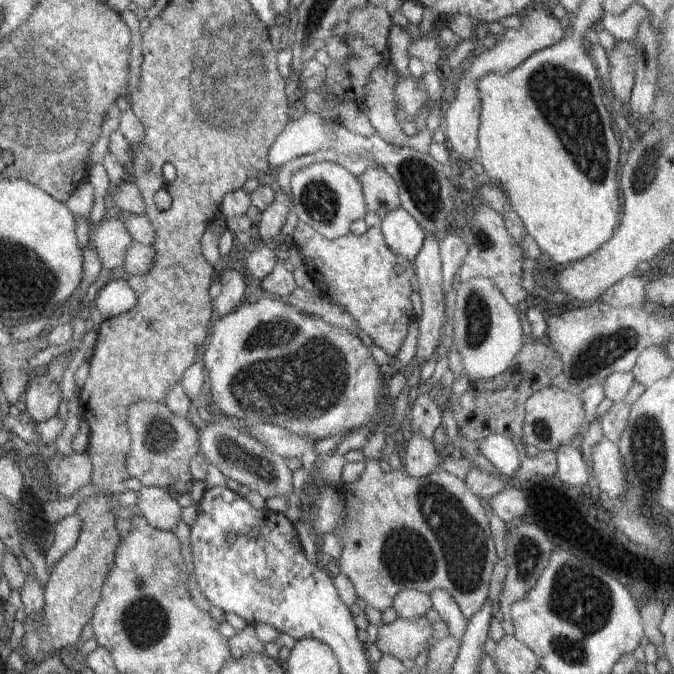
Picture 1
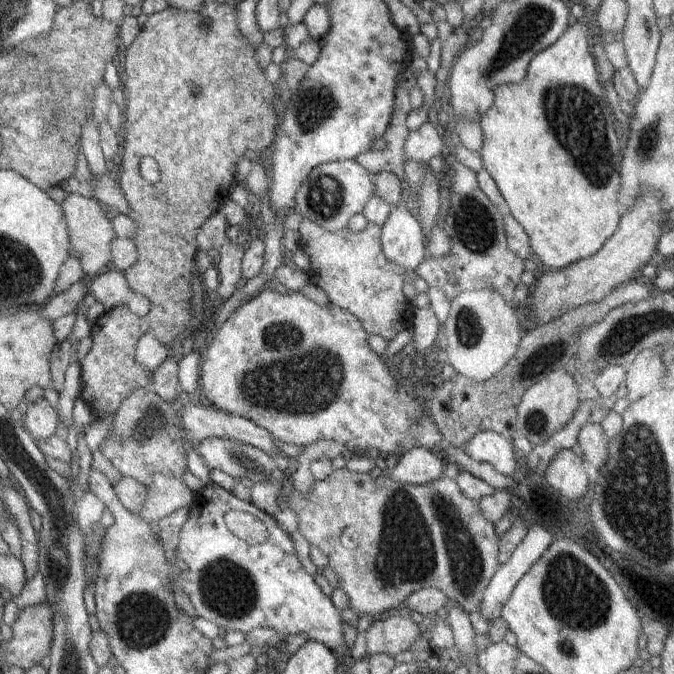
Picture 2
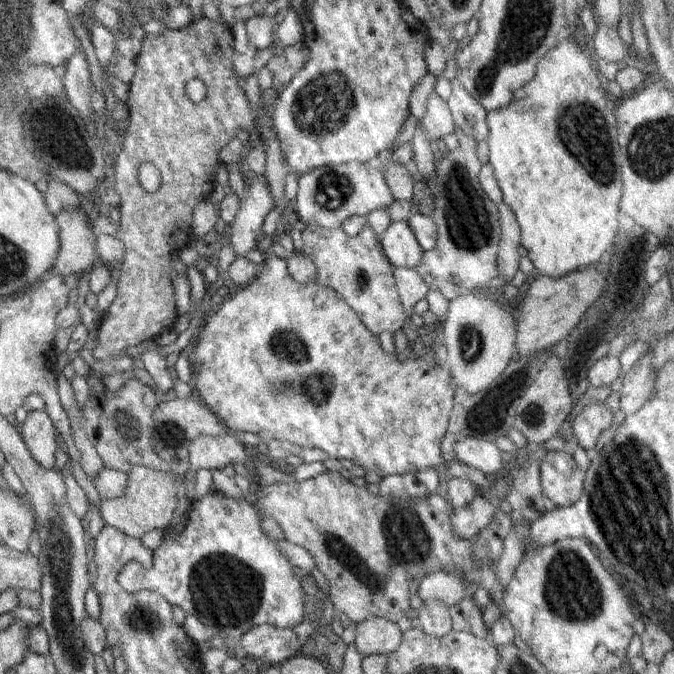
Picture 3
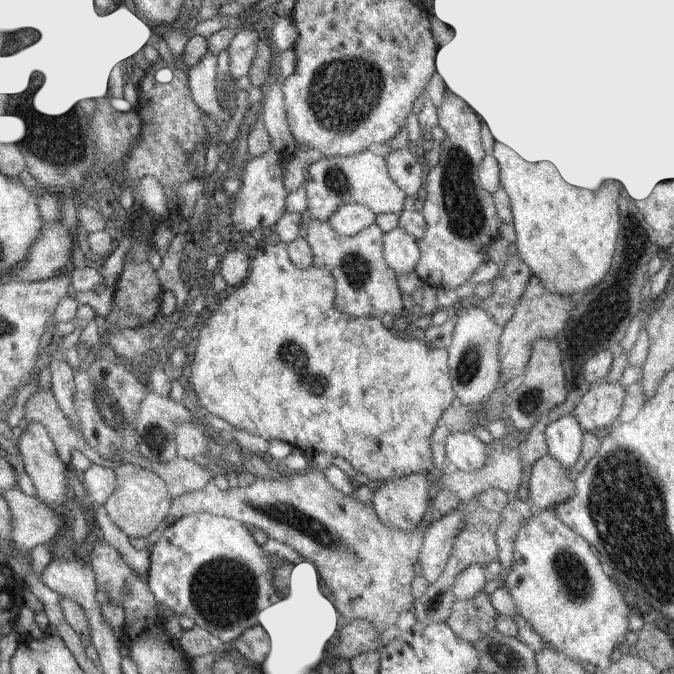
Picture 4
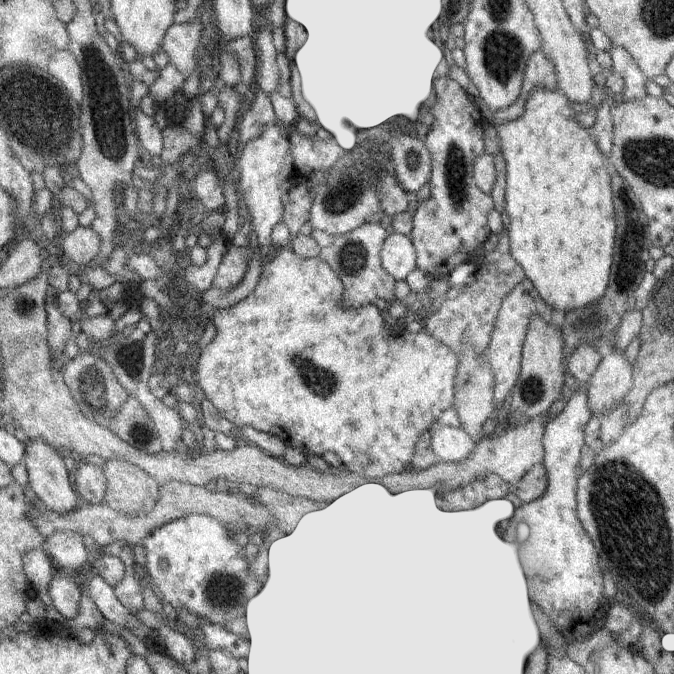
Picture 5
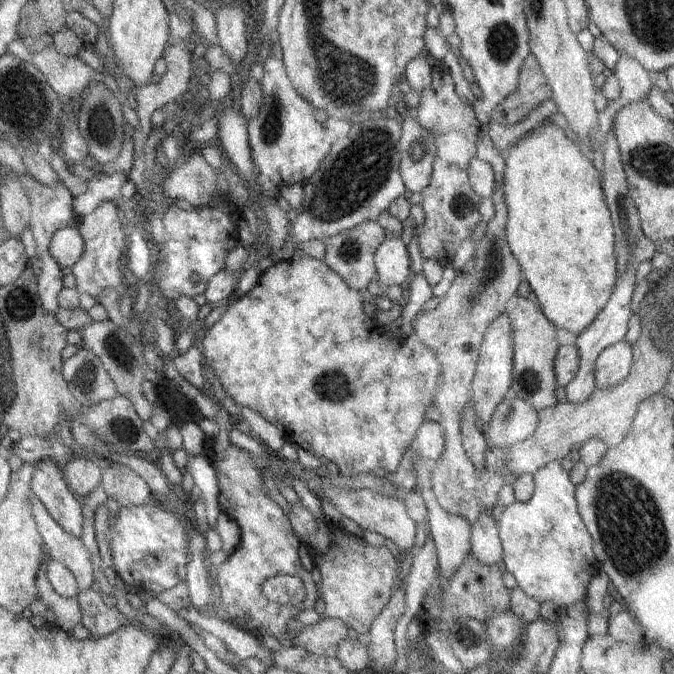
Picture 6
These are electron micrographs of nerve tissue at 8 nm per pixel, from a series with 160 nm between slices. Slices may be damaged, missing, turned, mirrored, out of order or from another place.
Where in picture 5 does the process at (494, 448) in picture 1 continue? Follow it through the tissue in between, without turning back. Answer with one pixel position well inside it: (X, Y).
(451, 444)

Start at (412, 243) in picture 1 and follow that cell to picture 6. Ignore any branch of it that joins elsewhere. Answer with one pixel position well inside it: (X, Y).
(392, 261)

